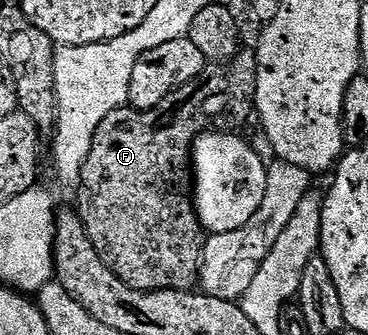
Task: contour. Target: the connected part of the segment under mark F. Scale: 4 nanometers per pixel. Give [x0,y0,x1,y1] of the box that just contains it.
[76,48,257,291]

